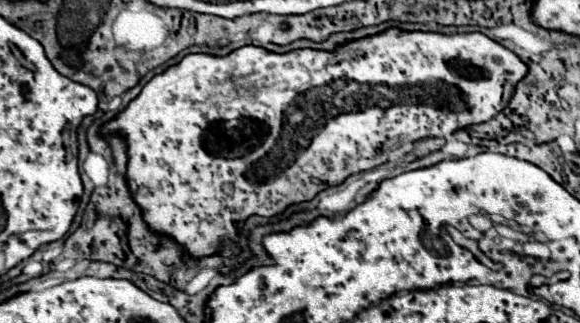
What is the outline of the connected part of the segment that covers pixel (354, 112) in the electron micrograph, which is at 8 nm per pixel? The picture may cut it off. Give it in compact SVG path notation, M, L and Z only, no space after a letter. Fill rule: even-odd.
M389 27L377 35L361 37L339 45L335 51L319 51L319 49L295 49L289 53L271 53L263 47L245 45L231 51L225 57L209 55L209 53L189 53L177 65L167 67L163 73L155 75L141 93L117 113L111 121L105 123L105 131L101 135L109 135L109 131L117 131L123 135L127 145L127 175L125 181L129 183L129 191L137 207L141 207L141 217L147 223L149 231L155 235L169 235L181 249L183 259L203 259L209 255L223 255L235 257L239 255L237 239L239 231L251 215L259 217L275 217L281 215L289 205L297 205L303 201L311 201L317 193L327 187L341 185L347 177L375 169L387 161L389 151L403 147L405 143L417 143L429 137L451 137L455 131L485 123L493 119L499 111L503 111L509 103L509 95L513 93L513 85L521 81L527 73L527 65L509 49L499 45L497 41L489 39L483 33L463 33L463 35L441 35L441 33L427 33L427 31L405 31L399 27ZM247 87L251 93L241 93Z

